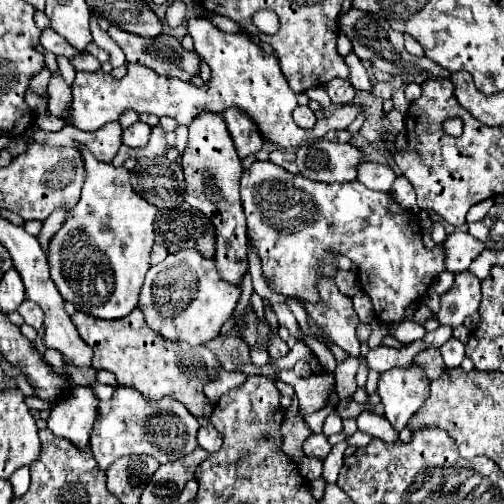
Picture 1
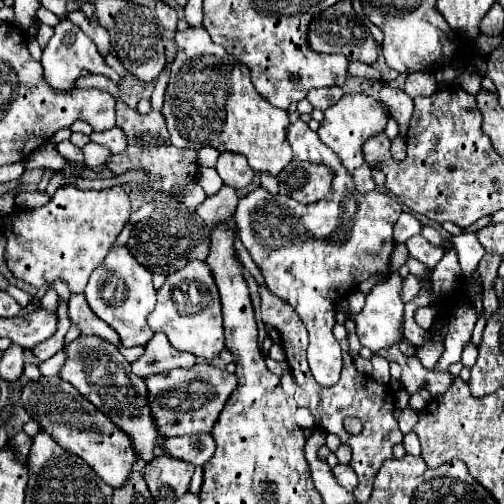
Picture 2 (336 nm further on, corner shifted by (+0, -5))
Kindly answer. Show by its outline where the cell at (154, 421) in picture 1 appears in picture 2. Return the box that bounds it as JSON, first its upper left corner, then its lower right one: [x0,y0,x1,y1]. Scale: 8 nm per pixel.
[59,337,163,463]

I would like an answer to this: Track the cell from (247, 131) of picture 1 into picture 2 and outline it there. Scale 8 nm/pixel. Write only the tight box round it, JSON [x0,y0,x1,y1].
[215,153,253,189]

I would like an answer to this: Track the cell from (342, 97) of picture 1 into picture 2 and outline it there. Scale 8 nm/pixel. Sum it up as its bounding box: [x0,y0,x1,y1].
[307,87,343,111]

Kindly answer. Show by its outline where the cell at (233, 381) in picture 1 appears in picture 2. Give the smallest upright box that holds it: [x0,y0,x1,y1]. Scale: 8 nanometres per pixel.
[145,363,237,437]

